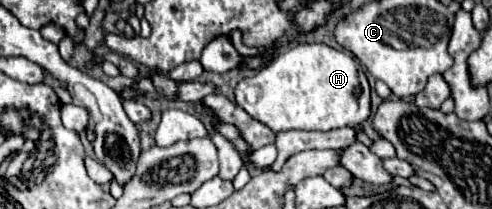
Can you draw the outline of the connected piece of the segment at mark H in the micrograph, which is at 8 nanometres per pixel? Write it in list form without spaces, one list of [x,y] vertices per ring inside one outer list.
[[[301,43],[281,53],[255,75],[239,81],[235,101],[273,131],[329,131],[361,125],[371,115],[369,81],[361,65],[351,53],[323,43]]]

